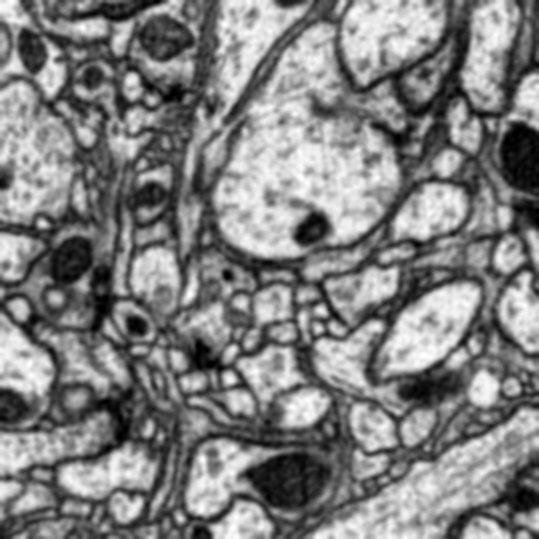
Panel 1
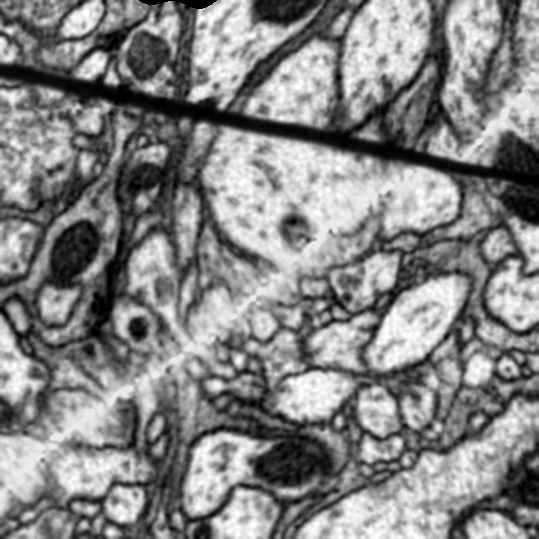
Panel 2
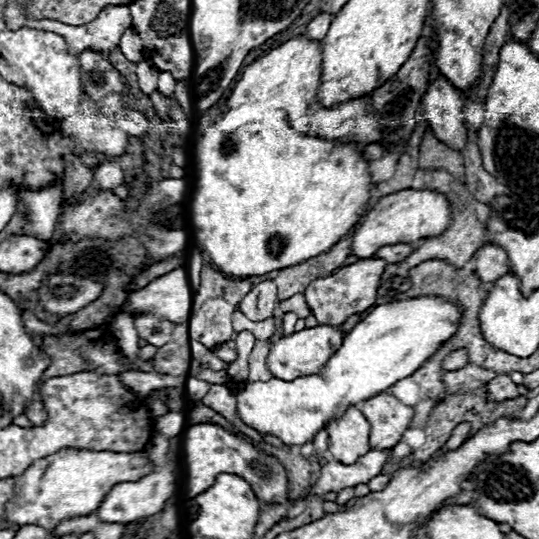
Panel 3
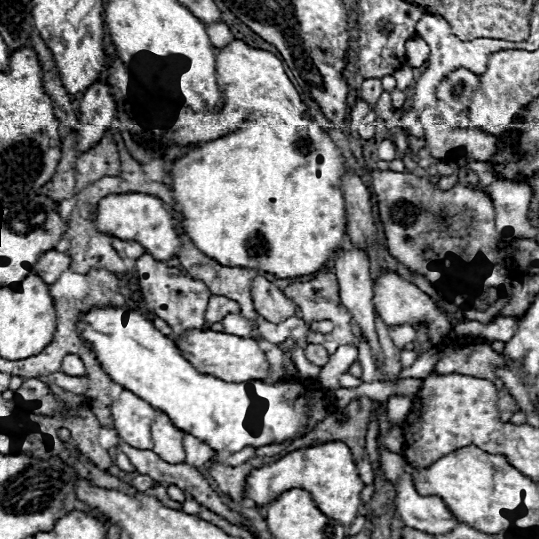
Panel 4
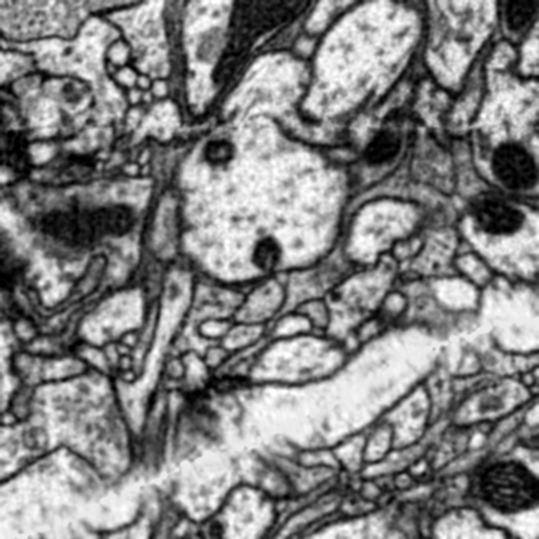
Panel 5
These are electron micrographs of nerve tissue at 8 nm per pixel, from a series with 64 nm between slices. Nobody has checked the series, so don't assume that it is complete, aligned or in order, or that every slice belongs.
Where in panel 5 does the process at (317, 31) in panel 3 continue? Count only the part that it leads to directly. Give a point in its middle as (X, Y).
(306, 44)

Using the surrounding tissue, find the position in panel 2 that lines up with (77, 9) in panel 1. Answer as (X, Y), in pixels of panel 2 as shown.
(77, 48)

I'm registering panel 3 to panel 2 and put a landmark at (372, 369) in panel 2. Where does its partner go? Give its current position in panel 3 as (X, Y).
(343, 384)

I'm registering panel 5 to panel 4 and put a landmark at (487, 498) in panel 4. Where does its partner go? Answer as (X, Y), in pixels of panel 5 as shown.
(45, 502)

